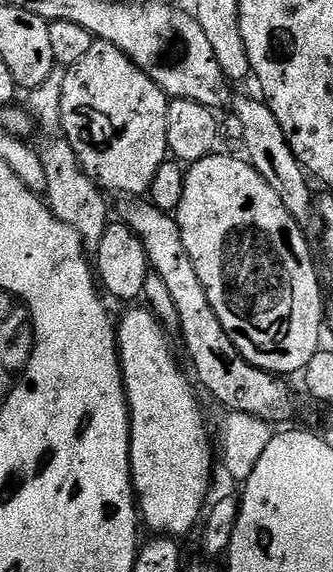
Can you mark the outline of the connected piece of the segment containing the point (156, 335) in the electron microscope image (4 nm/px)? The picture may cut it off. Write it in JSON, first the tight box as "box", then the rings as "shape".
{"box":[117,309,211,537],"shape":[[[142,309],[143,311],[131,311],[128,310],[126,314],[122,316],[118,320],[117,323],[117,334],[119,336],[119,364],[121,365],[121,369],[123,370],[123,384],[125,385],[125,389],[127,390],[127,408],[129,409],[129,413],[131,414],[131,484],[135,487],[135,497],[137,500],[137,506],[139,509],[139,513],[144,524],[147,523],[149,526],[152,527],[152,532],[158,533],[160,536],[163,537],[180,537],[179,535],[187,535],[190,533],[191,530],[198,528],[200,526],[201,520],[204,518],[205,515],[205,508],[208,506],[209,498],[207,499],[207,494],[211,491],[211,439],[207,436],[207,423],[203,420],[203,411],[199,408],[199,399],[195,396],[196,388],[193,386],[192,380],[189,378],[187,380],[187,375],[185,372],[179,368],[179,363],[175,360],[175,351],[171,348],[171,343],[167,340],[167,335],[169,335],[168,328],[164,327],[162,323],[159,322],[159,318],[157,318],[150,309]]]}

